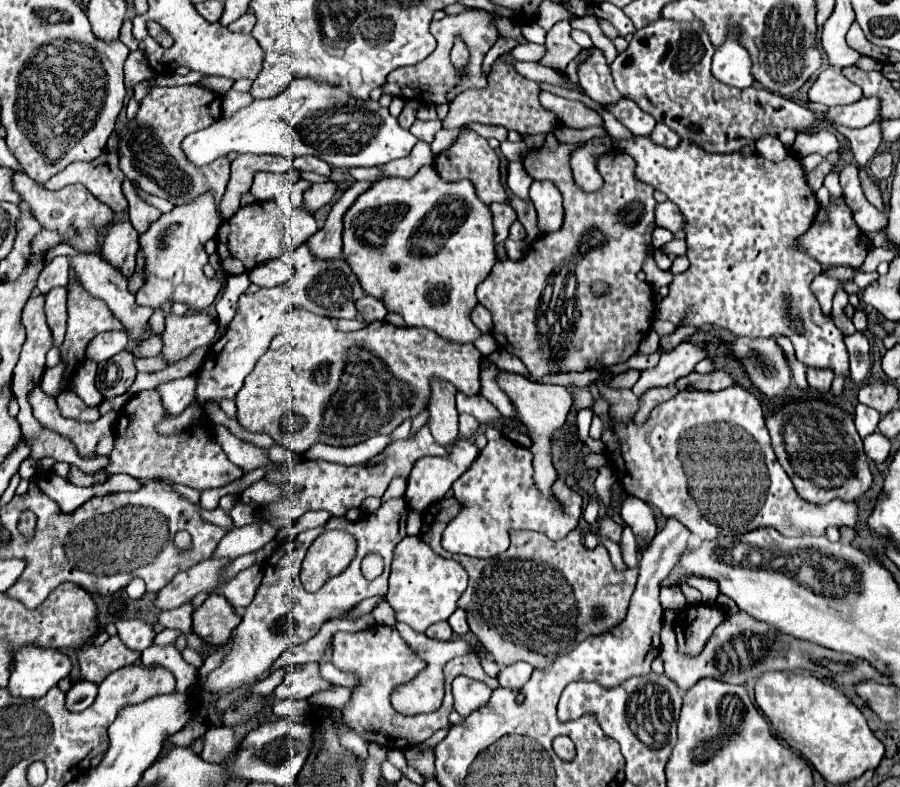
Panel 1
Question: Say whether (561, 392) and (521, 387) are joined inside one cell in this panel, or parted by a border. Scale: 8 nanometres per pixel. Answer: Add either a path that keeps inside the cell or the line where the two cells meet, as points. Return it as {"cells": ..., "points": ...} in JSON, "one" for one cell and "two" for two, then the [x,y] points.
{"cells":"one","points":[[540,391]]}

